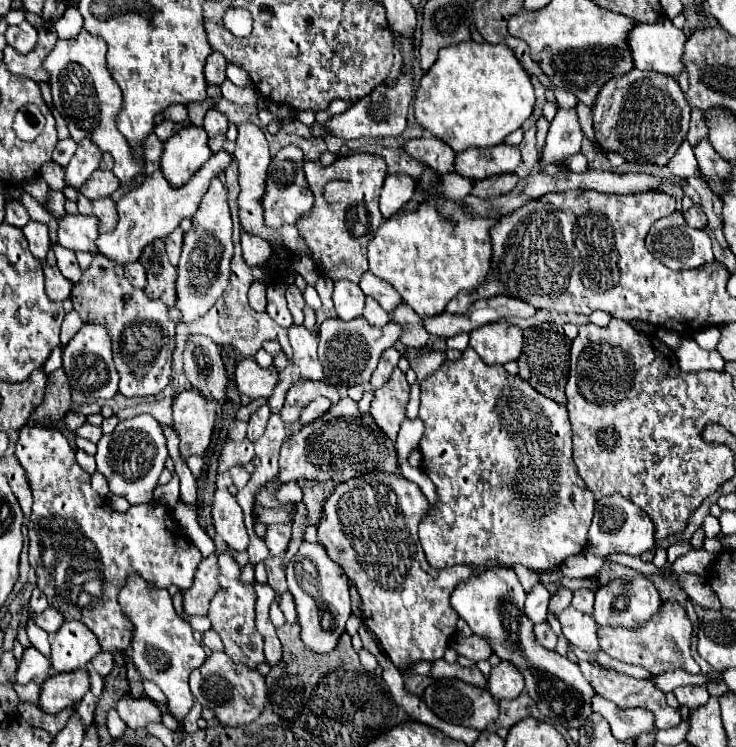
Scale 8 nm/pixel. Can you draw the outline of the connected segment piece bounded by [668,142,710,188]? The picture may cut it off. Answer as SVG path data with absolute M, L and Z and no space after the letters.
M682 142L682 146L678 148L678 154L674 154L674 158L670 160L670 172L676 174L676 176L682 176L682 178L700 178L702 184L706 184L710 188L710 182L702 176L700 168L698 168L698 160L694 156L694 150L688 142Z

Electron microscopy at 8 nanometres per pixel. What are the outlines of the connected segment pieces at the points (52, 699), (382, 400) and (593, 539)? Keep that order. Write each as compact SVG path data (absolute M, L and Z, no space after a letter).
M84 668L72 672L58 672L44 680L38 706L48 714L58 714L64 708L76 706L88 690L90 682Z
M400 368L394 370L390 380L374 392L370 414L390 440L396 440L402 420L406 418L406 404L410 400L410 384Z
M620 494L606 496L596 502L596 514L592 520L592 526L588 530L588 552L594 556L608 556L614 552L640 556L642 552L654 550L656 538L654 538L654 522L634 506L630 500L622 498Z

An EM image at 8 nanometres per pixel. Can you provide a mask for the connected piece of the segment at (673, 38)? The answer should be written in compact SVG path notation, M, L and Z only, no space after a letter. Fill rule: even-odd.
M660 18L654 24L638 24L630 32L634 66L638 70L680 76L686 72L686 64L682 60L686 40L686 32L676 28L668 18Z

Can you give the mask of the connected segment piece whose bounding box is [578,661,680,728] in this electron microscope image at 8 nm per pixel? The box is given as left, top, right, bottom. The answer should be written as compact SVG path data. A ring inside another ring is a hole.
M579 661L578 665L580 670L582 670L582 674L584 674L584 678L590 682L590 686L598 694L602 694L606 700L614 702L618 708L648 708L648 710L654 712L658 728L674 728L674 726L680 724L680 712L666 704L664 692L658 690L650 680L636 680L636 678L630 678L630 676L620 674L616 670L598 668L598 666L590 664L589 661Z

